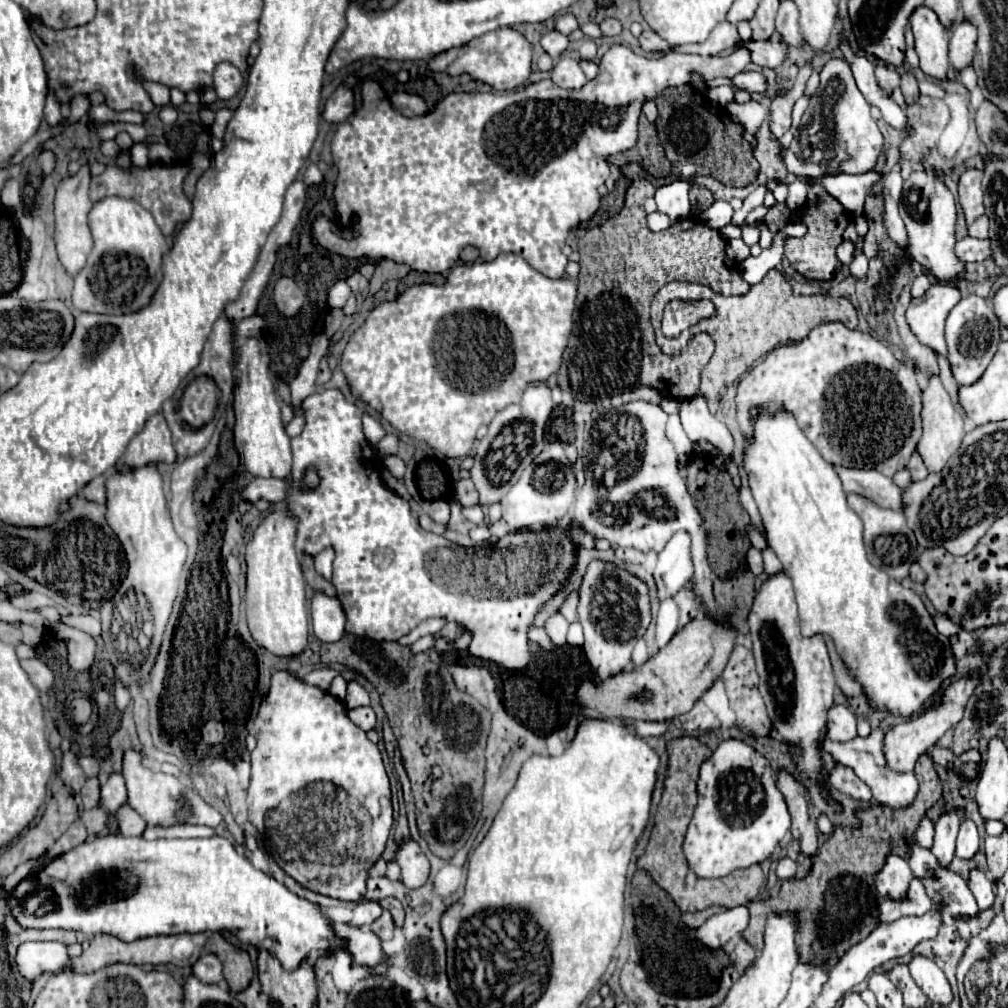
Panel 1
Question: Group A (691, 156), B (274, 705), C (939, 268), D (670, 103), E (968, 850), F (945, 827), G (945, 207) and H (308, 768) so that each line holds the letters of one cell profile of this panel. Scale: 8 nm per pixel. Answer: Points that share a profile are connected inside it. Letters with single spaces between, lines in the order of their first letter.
A D
B H
C G
E
F

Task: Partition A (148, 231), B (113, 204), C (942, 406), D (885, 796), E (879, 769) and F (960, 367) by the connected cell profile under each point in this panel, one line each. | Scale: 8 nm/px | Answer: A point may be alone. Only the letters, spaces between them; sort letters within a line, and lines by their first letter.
A B
C
D E
F

